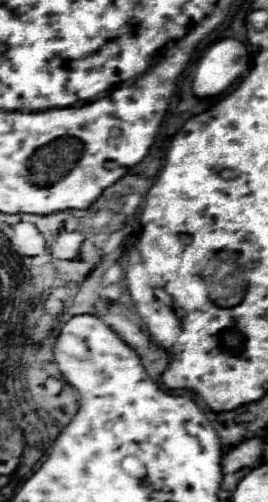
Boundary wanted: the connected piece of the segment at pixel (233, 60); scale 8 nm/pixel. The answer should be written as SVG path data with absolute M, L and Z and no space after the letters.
M223 39L215 43L199 61L191 85L193 95L203 101L225 93L245 73L247 63L249 63L249 55L241 41Z

